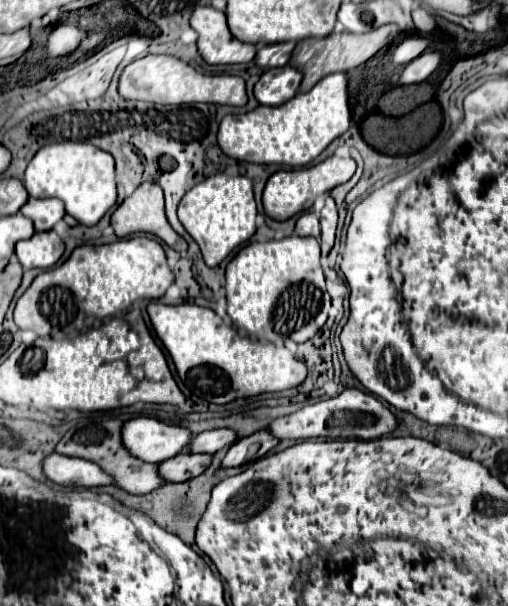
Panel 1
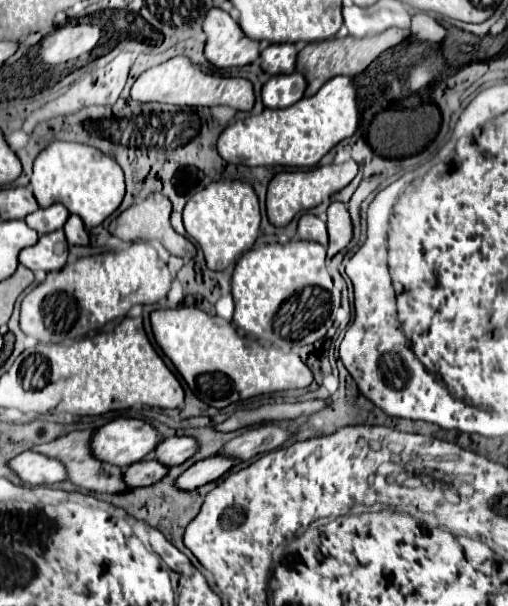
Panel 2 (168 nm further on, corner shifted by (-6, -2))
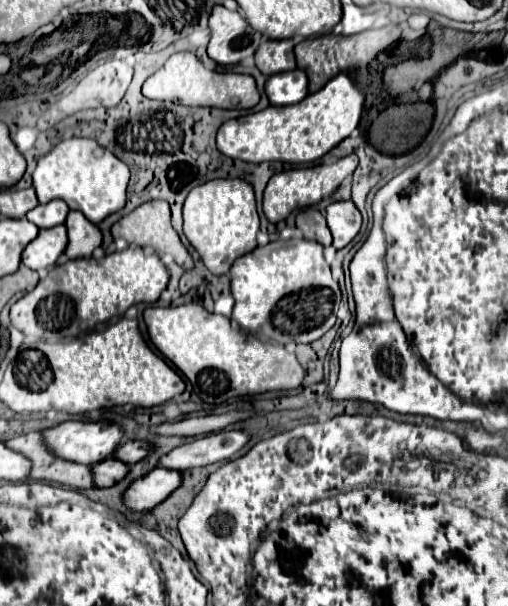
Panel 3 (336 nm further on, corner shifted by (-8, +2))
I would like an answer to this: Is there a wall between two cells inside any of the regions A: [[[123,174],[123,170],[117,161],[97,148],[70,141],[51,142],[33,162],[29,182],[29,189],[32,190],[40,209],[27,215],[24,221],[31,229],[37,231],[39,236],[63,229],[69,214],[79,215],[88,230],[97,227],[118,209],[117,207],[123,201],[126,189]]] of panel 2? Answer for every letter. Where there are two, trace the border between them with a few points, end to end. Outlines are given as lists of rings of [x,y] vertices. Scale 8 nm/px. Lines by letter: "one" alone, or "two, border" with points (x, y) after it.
A: two, border (40, 208), (58, 202), (70, 213)

